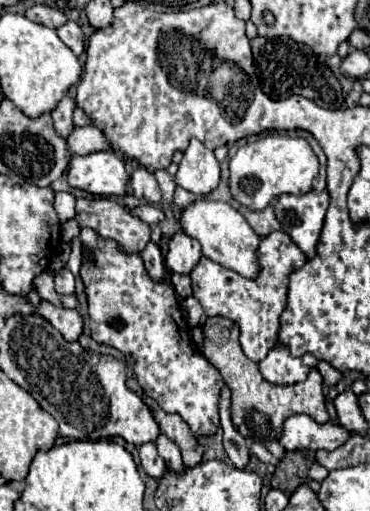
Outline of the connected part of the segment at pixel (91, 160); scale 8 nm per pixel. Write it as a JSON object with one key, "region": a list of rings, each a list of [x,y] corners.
{"region":[[[113,151],[73,155],[67,167],[67,183],[91,195],[125,195],[129,175],[125,163]]]}

